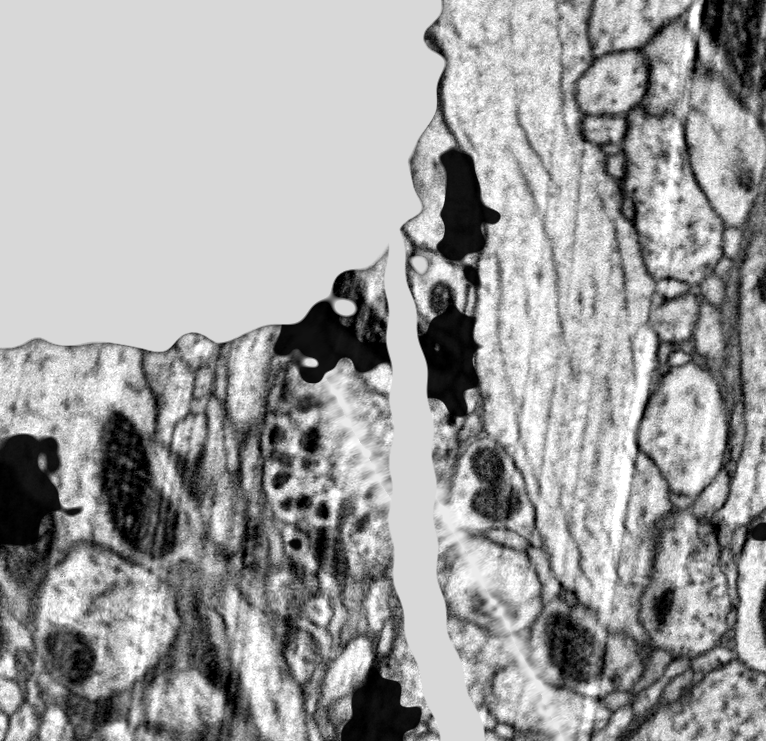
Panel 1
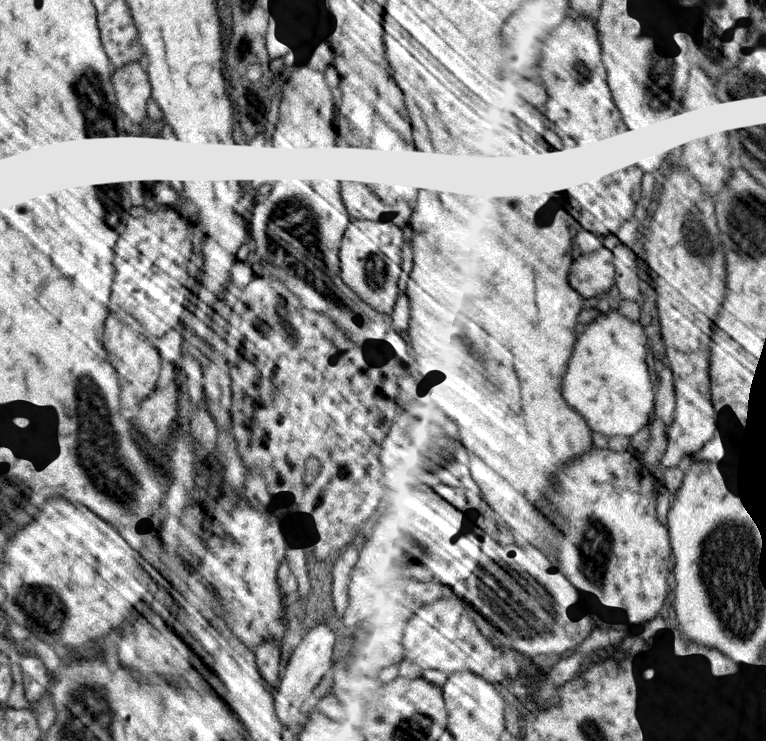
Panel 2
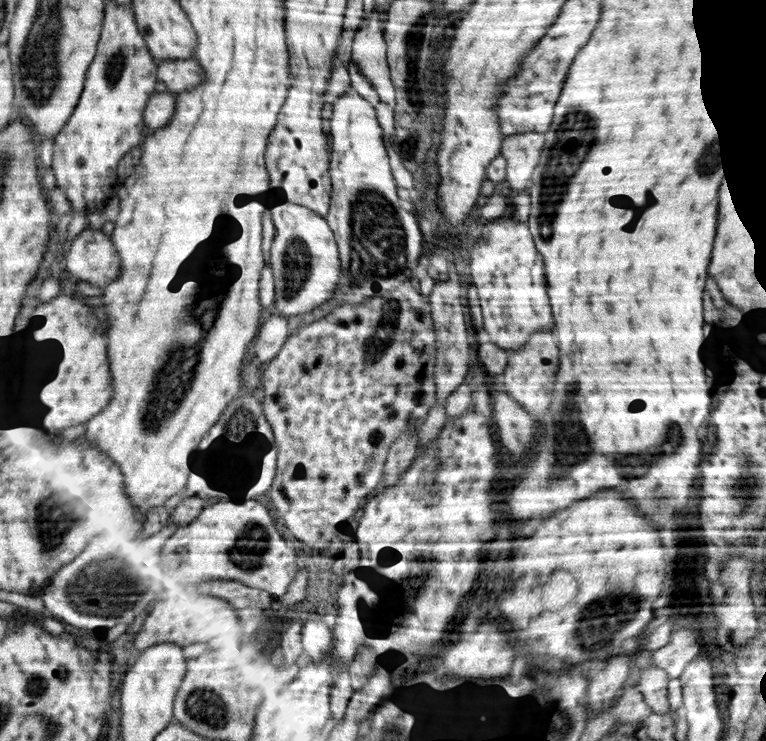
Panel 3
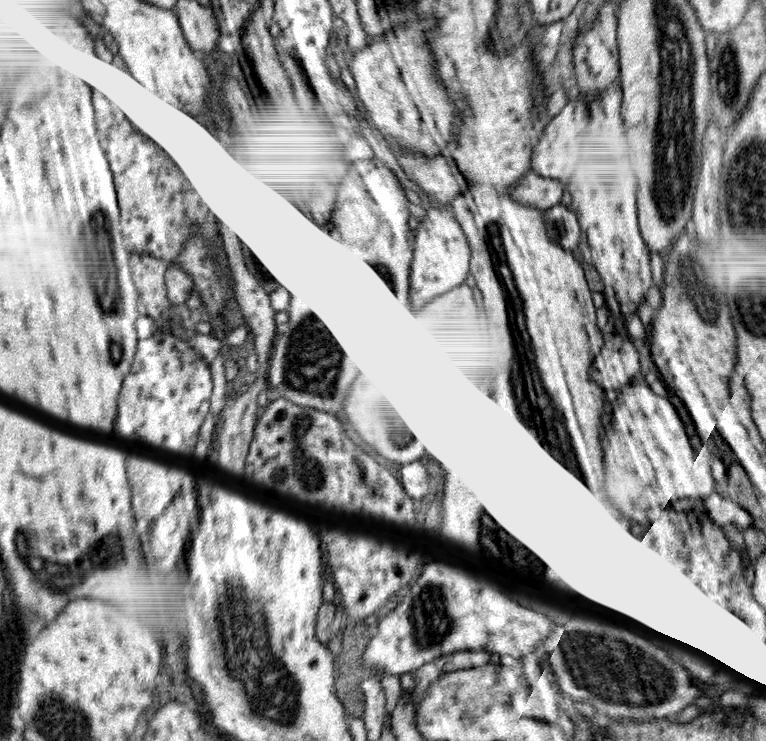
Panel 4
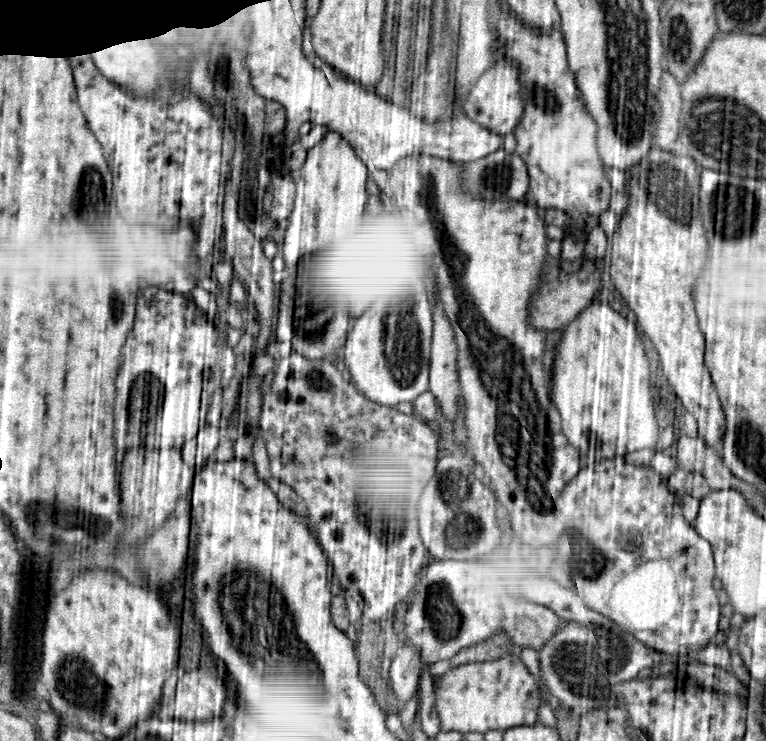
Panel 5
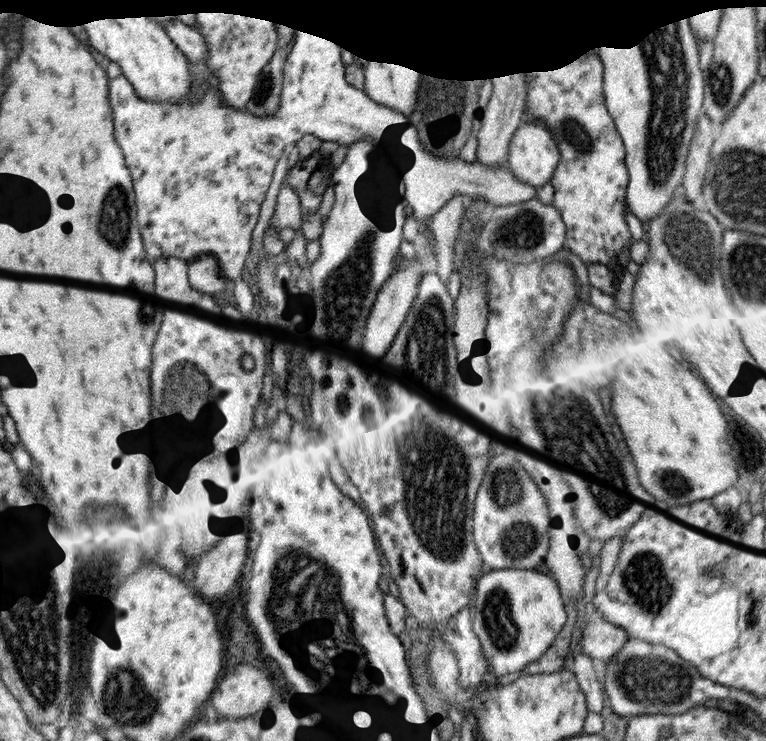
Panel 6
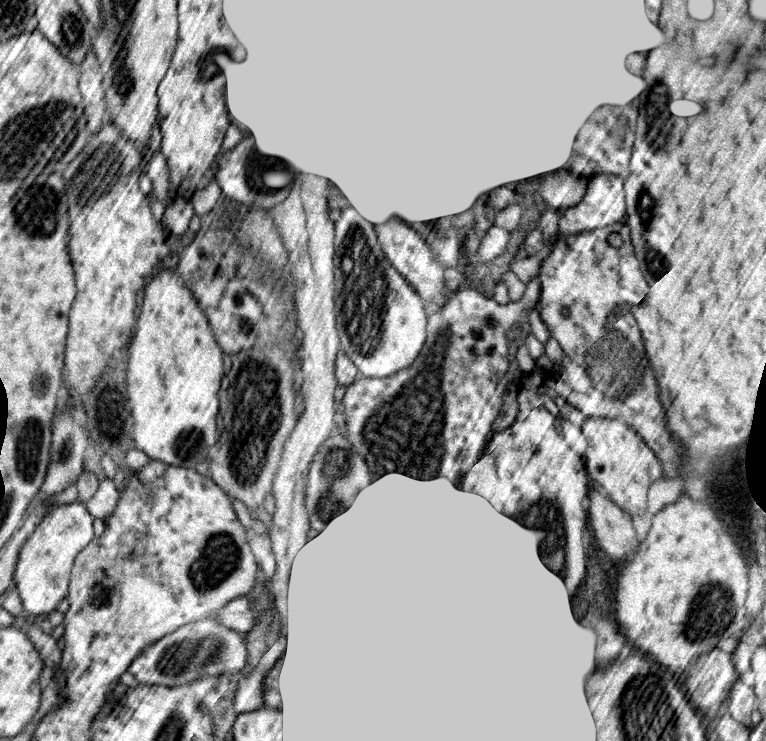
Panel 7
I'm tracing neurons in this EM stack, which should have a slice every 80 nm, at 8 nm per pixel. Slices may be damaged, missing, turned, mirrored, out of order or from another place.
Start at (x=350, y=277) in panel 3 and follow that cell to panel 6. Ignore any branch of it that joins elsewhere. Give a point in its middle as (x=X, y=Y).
(x=363, y=232)

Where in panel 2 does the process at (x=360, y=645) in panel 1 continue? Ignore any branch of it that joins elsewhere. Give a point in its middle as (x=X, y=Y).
(x=315, y=656)

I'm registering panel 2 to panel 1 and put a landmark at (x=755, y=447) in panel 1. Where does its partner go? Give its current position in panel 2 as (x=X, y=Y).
(x=686, y=396)

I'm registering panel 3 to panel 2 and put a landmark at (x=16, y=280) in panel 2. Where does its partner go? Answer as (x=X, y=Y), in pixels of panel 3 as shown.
(x=624, y=290)

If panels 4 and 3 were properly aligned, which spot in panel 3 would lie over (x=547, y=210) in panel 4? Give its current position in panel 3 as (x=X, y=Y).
(x=187, y=99)

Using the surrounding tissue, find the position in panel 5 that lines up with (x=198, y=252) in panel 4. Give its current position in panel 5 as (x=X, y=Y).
(x=194, y=210)

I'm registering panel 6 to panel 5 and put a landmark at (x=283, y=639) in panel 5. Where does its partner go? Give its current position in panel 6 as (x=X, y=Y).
(x=337, y=641)

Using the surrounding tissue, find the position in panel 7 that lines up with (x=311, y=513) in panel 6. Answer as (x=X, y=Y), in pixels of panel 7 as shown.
(x=521, y=474)

